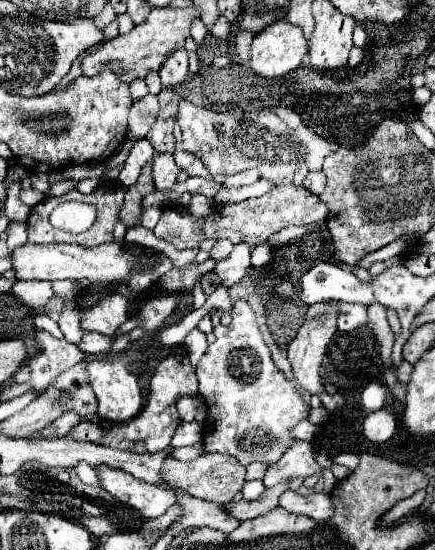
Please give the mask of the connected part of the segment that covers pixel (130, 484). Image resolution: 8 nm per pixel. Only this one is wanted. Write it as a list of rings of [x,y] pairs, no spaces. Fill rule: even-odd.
[[[101,464],[95,468],[95,474],[103,490],[107,490],[117,502],[143,512],[145,518],[157,518],[175,504],[169,490],[145,484],[143,480],[133,478],[125,470]]]

